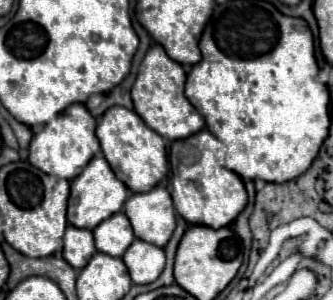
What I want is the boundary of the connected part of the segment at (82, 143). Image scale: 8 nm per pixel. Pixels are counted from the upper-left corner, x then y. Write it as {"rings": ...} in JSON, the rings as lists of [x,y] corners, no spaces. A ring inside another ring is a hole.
{"rings":[[[80,103],[70,105],[56,119],[52,119],[40,131],[36,131],[30,143],[28,161],[34,167],[42,169],[42,173],[48,173],[48,177],[52,179],[68,179],[70,185],[70,179],[74,179],[84,169],[84,165],[100,151],[100,143],[94,135],[94,129],[96,129],[96,119],[90,115],[90,111]]]}

